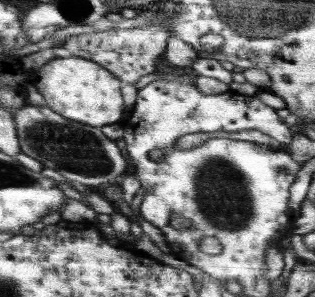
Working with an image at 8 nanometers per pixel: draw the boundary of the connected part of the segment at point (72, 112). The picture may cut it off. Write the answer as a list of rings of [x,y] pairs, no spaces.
[[[75,56],[55,58],[41,66],[35,75],[37,91],[45,99],[45,104],[69,120],[100,127],[113,124],[123,116],[125,104],[121,98],[121,82],[95,62]]]

